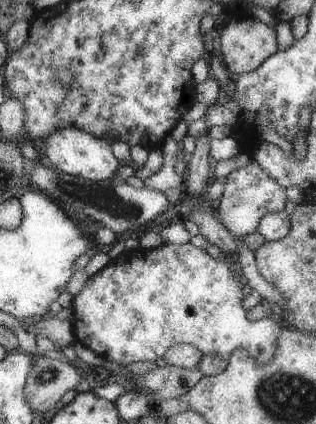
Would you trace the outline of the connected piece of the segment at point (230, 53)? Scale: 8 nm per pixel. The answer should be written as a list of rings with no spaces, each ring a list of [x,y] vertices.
[[[255,17],[234,19],[219,35],[220,53],[232,75],[258,70],[279,50],[276,30]]]

